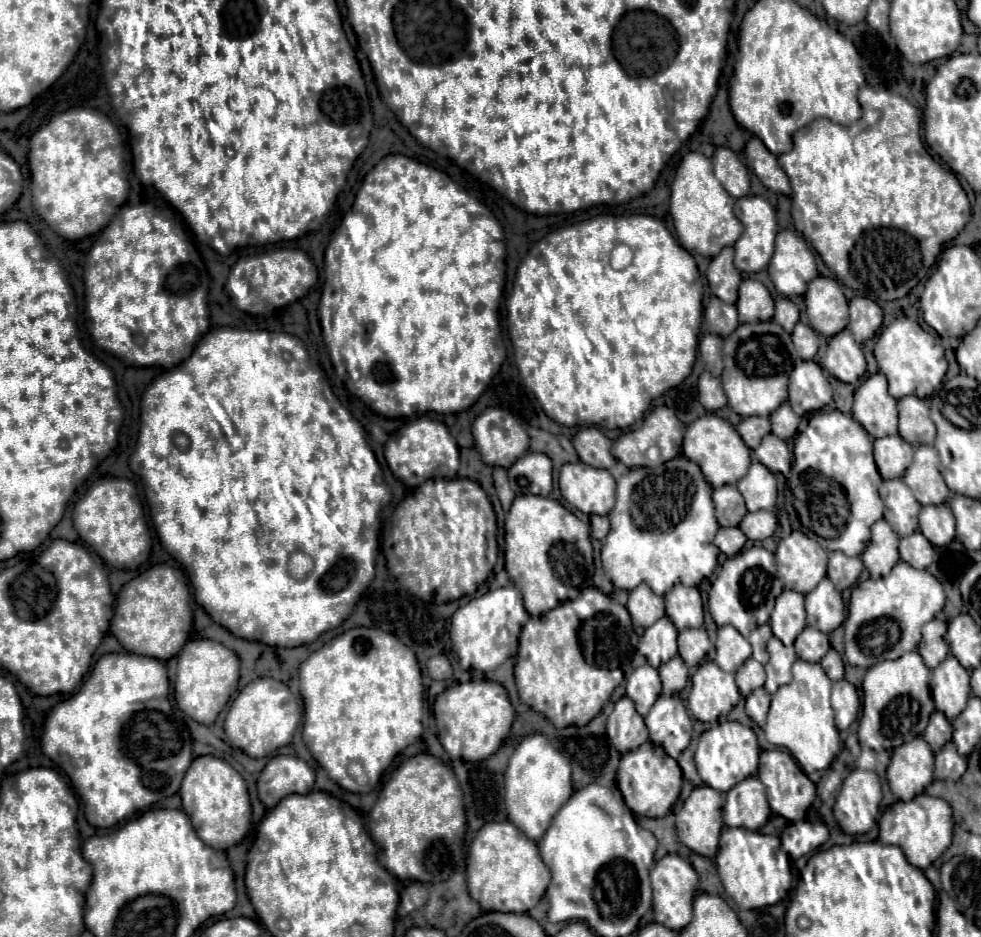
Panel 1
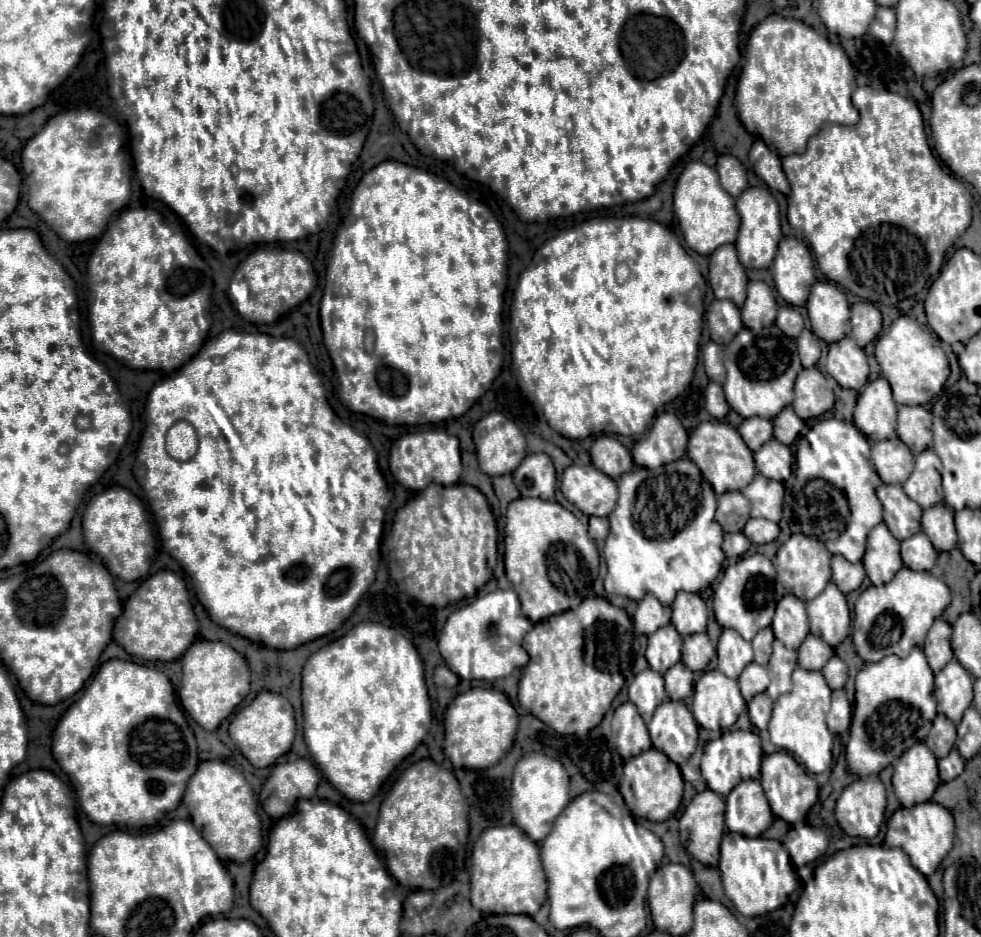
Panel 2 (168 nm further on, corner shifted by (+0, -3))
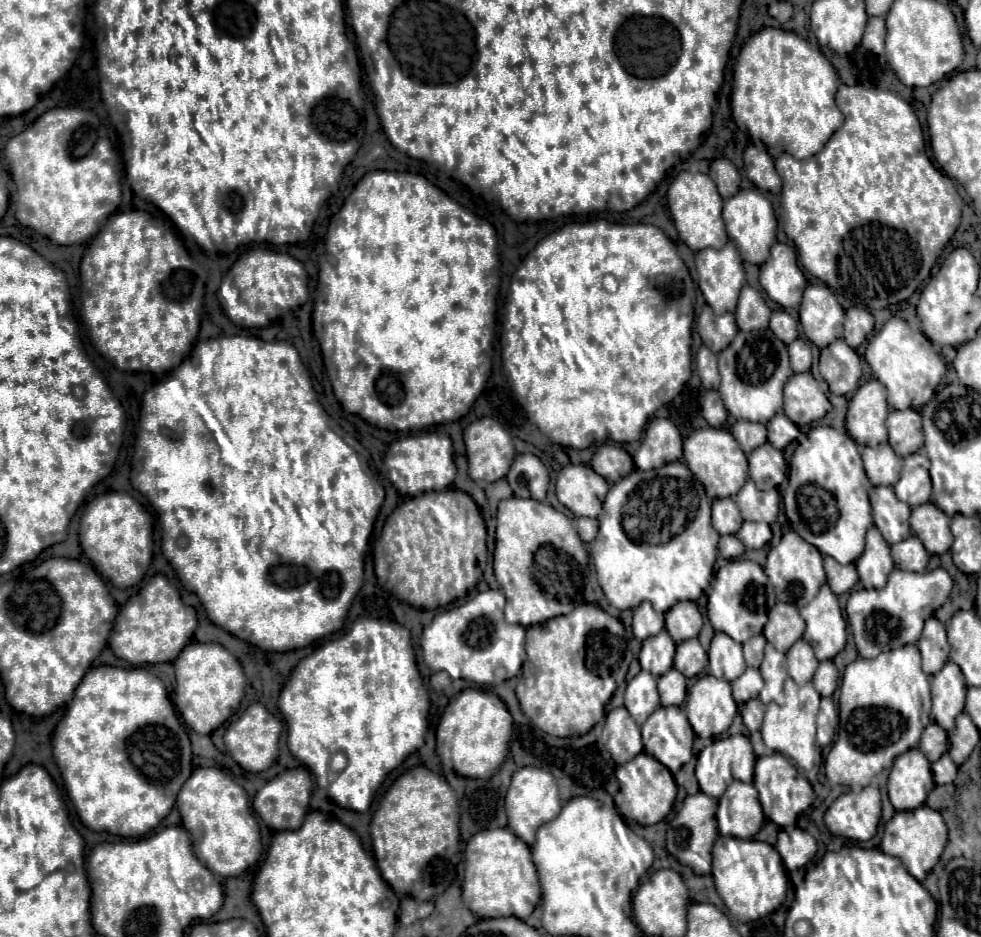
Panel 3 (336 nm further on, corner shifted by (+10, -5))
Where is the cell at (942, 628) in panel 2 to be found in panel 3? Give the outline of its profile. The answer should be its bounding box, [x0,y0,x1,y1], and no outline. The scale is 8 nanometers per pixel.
[916,618,950,674]

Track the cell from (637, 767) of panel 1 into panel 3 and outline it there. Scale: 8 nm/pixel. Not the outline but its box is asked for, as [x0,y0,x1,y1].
[614,752,676,826]

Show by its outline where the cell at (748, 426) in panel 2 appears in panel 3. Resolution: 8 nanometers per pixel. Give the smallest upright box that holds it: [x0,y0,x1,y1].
[730,420,766,454]

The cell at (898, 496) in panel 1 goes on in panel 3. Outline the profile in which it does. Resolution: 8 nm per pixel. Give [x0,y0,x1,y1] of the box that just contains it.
[870,486,910,544]

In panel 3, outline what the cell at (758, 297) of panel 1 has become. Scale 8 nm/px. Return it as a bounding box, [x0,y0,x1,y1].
[734,286,770,330]

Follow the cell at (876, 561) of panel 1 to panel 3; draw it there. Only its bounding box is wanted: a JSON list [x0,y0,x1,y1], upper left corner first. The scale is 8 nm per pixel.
[856,526,894,588]

